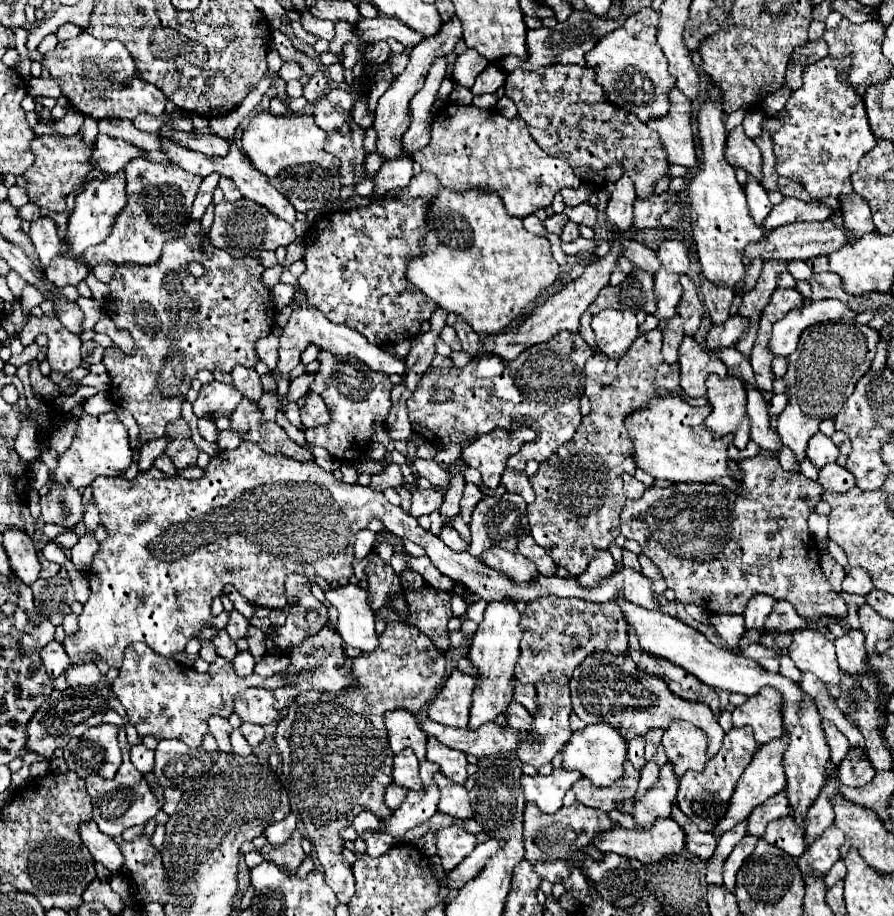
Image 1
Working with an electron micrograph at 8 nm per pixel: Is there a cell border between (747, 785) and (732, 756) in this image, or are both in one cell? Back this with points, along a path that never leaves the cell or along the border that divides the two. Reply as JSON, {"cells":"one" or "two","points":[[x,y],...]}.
{"cells":"two","points":[[712,832],[718,820],[725,816],[726,808],[734,793],[735,785],[738,783],[742,772],[752,761],[759,745]]}

